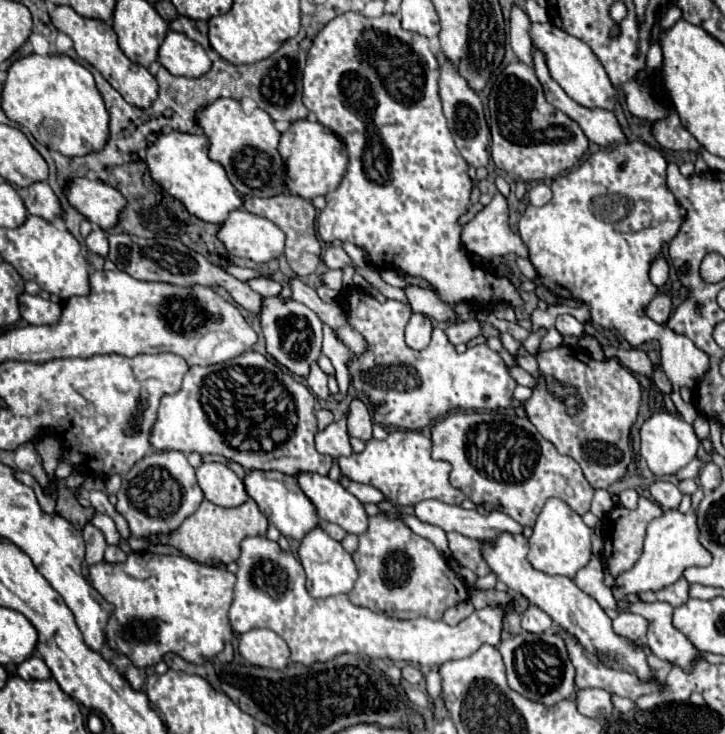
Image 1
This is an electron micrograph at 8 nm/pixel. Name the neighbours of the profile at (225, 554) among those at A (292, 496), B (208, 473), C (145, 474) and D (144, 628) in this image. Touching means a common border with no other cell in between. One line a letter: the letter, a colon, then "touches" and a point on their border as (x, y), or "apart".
A: touches (260, 509)
B: touches (226, 507)
C: touches (171, 531)
D: touches (202, 563)

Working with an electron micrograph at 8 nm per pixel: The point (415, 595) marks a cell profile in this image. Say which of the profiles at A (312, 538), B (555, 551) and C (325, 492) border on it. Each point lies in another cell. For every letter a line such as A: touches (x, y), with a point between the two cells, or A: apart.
A: touches (357, 573)
B: apart
C: touches (366, 528)

